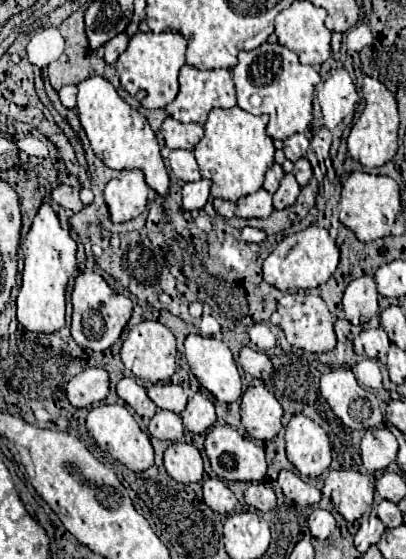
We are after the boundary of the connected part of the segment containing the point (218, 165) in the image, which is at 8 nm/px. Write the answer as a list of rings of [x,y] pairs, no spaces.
[[[240,106],[228,110],[216,108],[210,112],[204,124],[204,138],[194,148],[202,178],[208,178],[212,182],[210,196],[236,202],[238,198],[262,188],[264,172],[274,164],[274,144],[264,134],[266,124],[266,114],[254,116]]]

